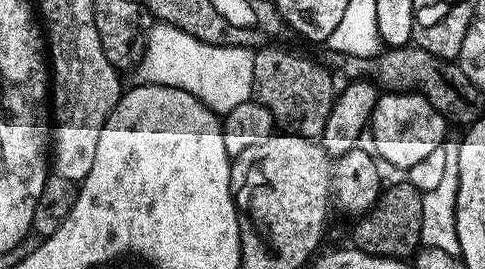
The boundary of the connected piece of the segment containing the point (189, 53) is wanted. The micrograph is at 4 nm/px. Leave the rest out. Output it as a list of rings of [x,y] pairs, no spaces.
[[[157,23],[150,28],[147,34],[145,53],[141,57],[141,64],[136,66],[136,80],[146,85],[166,85],[187,91],[195,95],[202,103],[212,109],[218,115],[229,113],[239,103],[250,100],[253,97],[253,55],[254,50],[244,49],[238,45],[212,45],[203,43],[187,31],[179,31],[179,27]]]

